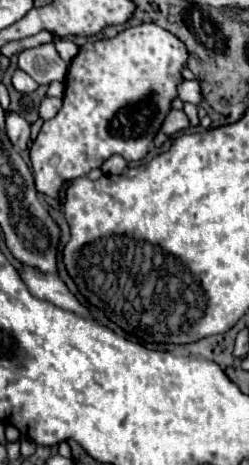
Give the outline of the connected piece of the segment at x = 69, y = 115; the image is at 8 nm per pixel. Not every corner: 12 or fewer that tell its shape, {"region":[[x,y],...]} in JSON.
{"region":[[155,23],[85,43],[29,147],[57,197],[141,161],[185,45]]}

